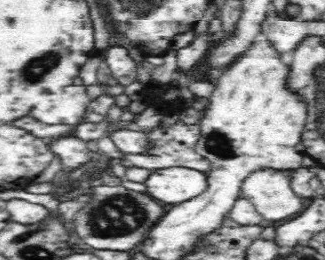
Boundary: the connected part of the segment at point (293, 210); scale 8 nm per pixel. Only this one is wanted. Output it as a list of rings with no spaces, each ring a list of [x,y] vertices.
[[[261,168],[253,170],[240,184],[240,197],[247,199],[267,221],[281,221],[303,211],[302,200],[293,192],[292,176],[296,169],[278,170]]]

